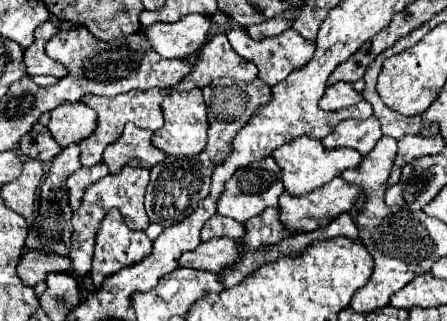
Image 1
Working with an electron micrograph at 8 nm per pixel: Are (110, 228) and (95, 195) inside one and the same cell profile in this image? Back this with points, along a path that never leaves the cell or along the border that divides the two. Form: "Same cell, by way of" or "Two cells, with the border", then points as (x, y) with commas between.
Two cells, with the border (89, 278), (95, 250), (96, 234), (102, 220), (110, 210), (118, 209), (123, 214), (126, 224), (132, 230), (144, 231)

